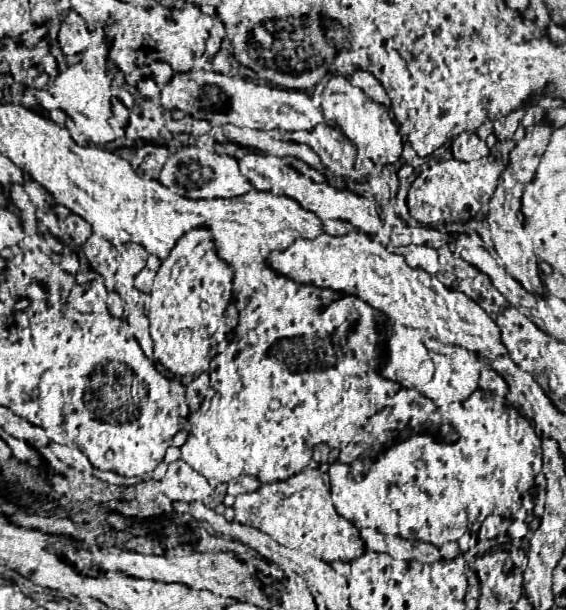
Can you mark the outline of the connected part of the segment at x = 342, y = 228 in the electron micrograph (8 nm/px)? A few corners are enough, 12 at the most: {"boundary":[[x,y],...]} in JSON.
{"boundary":[[325,221],[329,235],[347,235],[355,231],[345,221]]}

